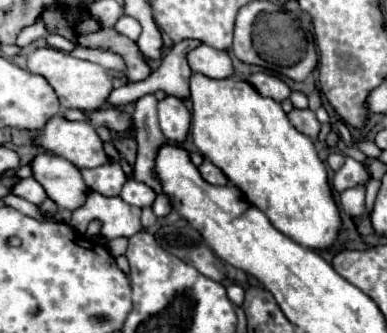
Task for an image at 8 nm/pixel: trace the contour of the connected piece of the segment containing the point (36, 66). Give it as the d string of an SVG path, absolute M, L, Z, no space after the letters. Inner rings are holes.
M43 47L43 49L33 51L29 55L27 69L31 73L43 75L51 83L51 87L55 89L63 109L67 109L67 107L81 109L81 111L99 109L99 107L103 107L107 103L107 97L113 91L113 81L111 81L111 77L107 75L107 71L101 65L83 61L83 59L75 59L69 53L63 53L63 51L51 49L51 47Z

